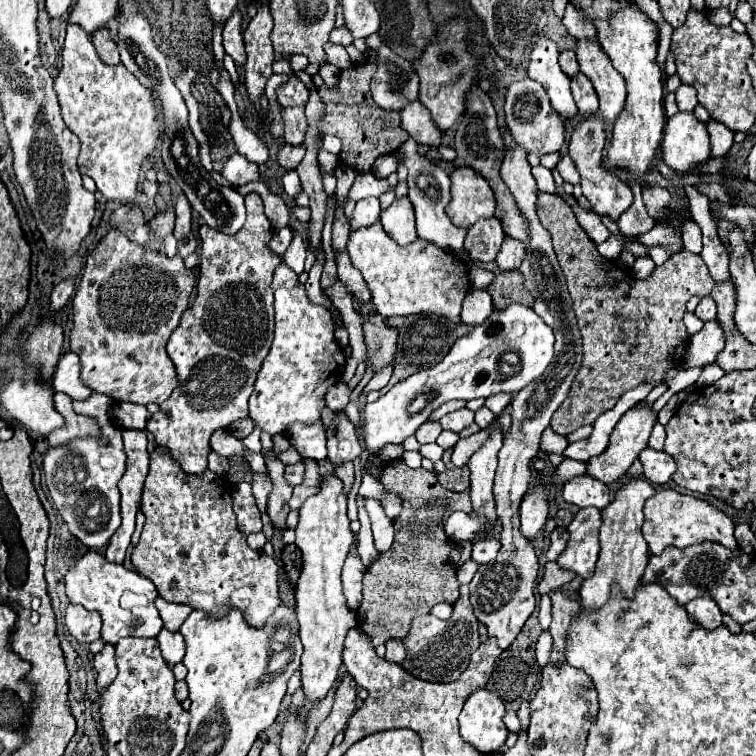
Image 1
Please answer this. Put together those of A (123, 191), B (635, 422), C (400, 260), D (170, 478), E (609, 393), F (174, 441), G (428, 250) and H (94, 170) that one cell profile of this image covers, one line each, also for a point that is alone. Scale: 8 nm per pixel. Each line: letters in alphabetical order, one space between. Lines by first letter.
A H
B
C G
D
E
F

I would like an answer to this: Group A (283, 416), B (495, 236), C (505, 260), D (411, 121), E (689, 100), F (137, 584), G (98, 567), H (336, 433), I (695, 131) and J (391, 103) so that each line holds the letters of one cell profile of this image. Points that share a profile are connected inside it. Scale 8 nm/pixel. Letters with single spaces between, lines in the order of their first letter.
A
B
C
D
E
F G
H
I
J

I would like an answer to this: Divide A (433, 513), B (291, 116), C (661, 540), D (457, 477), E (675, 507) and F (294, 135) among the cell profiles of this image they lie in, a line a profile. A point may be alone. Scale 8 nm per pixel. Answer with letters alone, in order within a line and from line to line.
A
B F
C E
D

